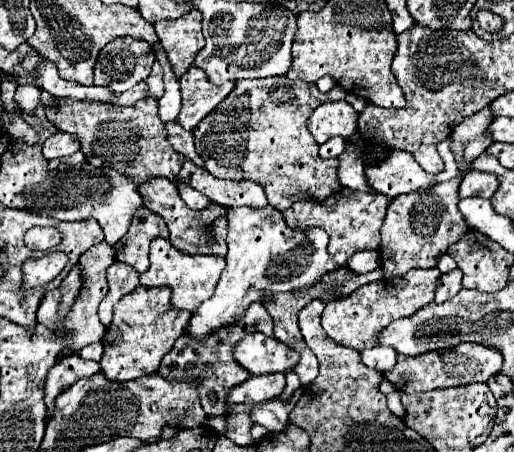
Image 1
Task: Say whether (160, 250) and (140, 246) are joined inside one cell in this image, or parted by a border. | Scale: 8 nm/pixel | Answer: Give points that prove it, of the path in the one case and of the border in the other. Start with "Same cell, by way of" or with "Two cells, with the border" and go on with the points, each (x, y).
Two cells, with the border (141, 275), (144, 272), (147, 272), (149, 268), (149, 253), (151, 243), (157, 237), (164, 237), (165, 239), (169, 239)

